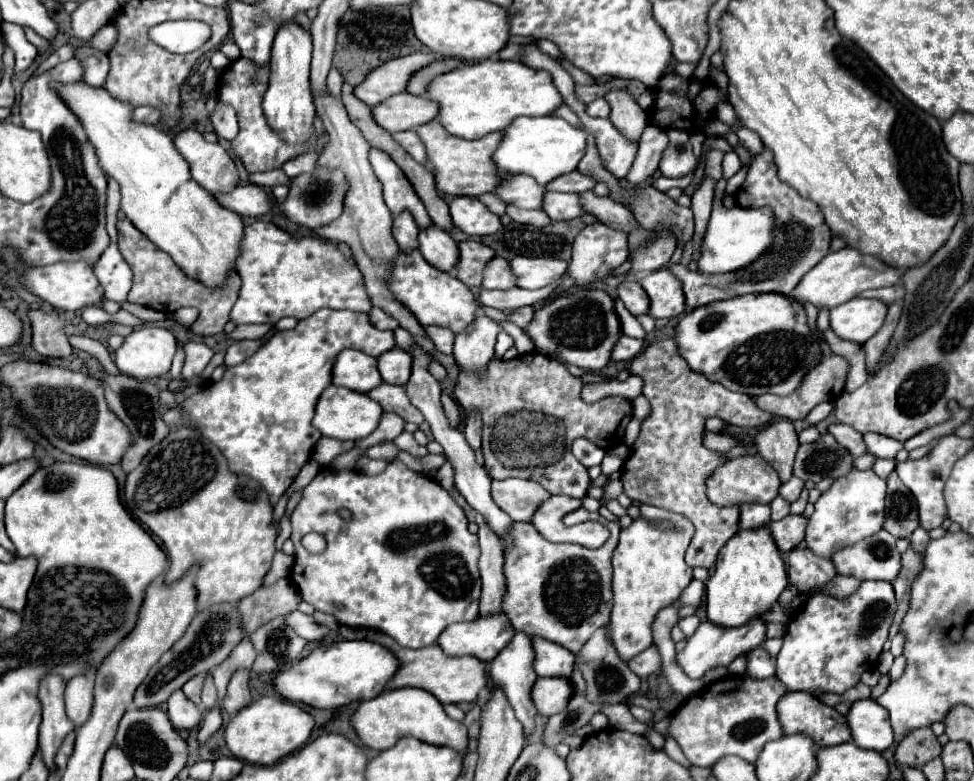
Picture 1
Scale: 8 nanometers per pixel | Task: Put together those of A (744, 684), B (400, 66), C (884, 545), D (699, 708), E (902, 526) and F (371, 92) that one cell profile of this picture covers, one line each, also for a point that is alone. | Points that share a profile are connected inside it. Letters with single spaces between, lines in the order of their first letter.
A D
B F
C
E

